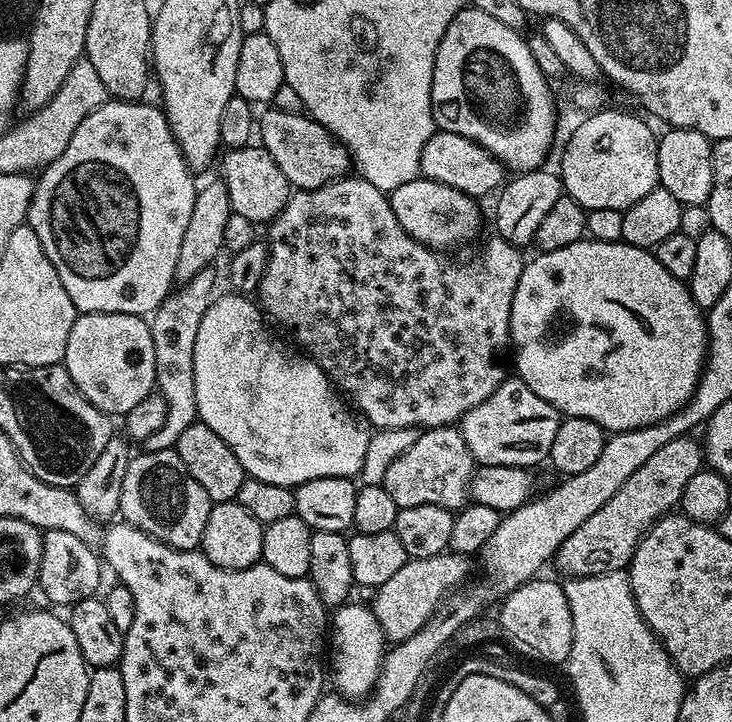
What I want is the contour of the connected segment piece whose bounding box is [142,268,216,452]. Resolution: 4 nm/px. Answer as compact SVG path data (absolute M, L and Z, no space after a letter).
M212 268L202 270L194 274L194 278L183 281L175 290L169 292L167 298L156 307L150 316L150 327L154 338L154 362L156 363L156 388L160 396L166 398L166 422L162 422L161 428L150 438L142 441L145 452L157 452L167 448L175 449L178 438L186 431L186 426L197 423L196 414L196 391L194 390L194 341L198 338L198 326L202 323L202 314L212 305L214 291L212 287L216 284L215 271Z

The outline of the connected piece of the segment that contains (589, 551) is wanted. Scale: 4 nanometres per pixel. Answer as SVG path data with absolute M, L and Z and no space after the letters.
M693 437L672 439L661 450L652 454L642 466L626 478L613 498L597 513L586 518L574 533L562 542L556 551L554 565L564 576L594 577L598 574L618 572L632 560L641 538L660 517L671 513L681 500L686 483L704 464L703 447Z

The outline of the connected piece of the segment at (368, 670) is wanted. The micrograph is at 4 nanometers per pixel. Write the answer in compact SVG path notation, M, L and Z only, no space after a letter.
M349 602L333 613L328 638L328 670L337 693L345 699L359 699L360 692L367 693L376 683L380 666L386 655L386 639L375 614L367 603Z

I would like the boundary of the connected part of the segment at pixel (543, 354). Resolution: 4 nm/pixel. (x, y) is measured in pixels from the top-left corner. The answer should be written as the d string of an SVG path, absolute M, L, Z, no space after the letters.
M585 238L570 246L562 246L562 250L540 252L525 263L522 278L518 278L518 290L514 290L514 302L510 306L510 344L514 352L516 348L515 375L526 382L538 398L550 402L550 406L557 408L565 417L590 418L590 422L598 422L605 433L611 434L662 422L696 394L700 374L704 370L704 357L708 355L708 325L705 313L694 302L687 283L669 274L662 262L658 262L655 251L623 242L615 244Z

